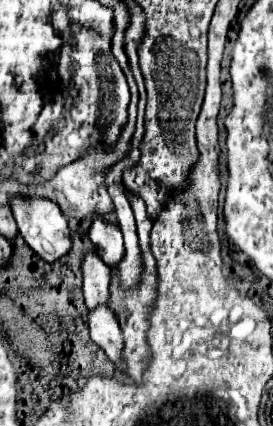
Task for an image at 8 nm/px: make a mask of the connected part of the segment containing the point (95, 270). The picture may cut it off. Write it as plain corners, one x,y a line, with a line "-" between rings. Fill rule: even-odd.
88,252
84,256
84,298
86,298
86,306
90,310
98,308
98,306
108,306
110,302
110,268
100,260
100,256
96,256
94,252

